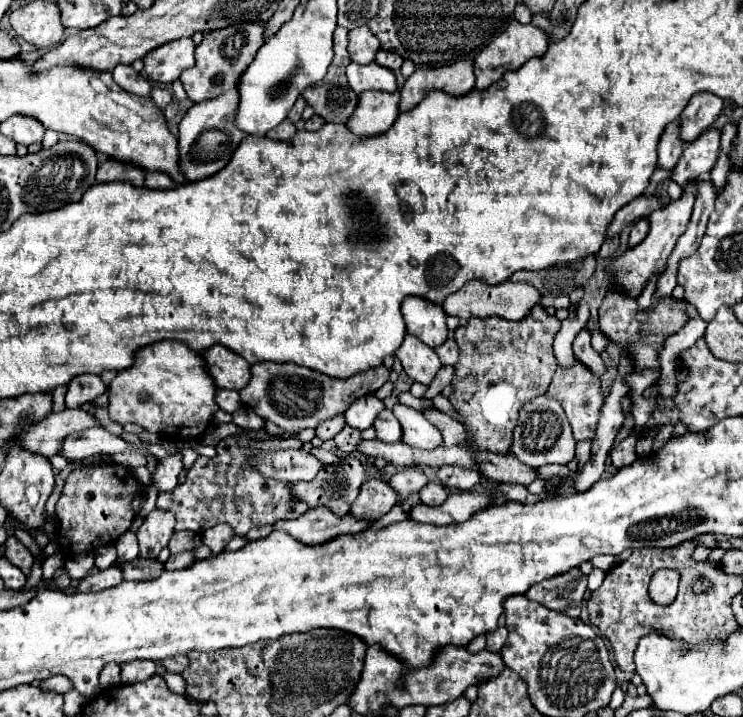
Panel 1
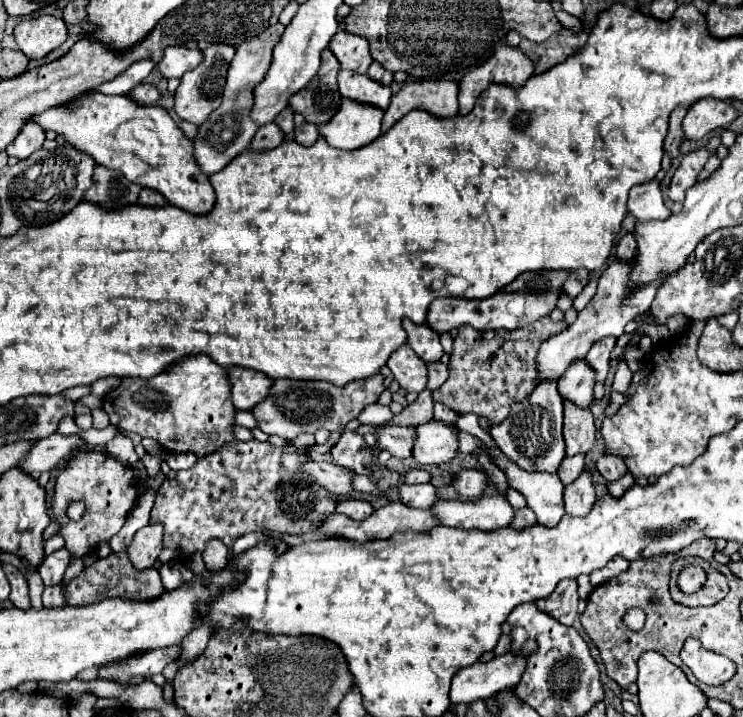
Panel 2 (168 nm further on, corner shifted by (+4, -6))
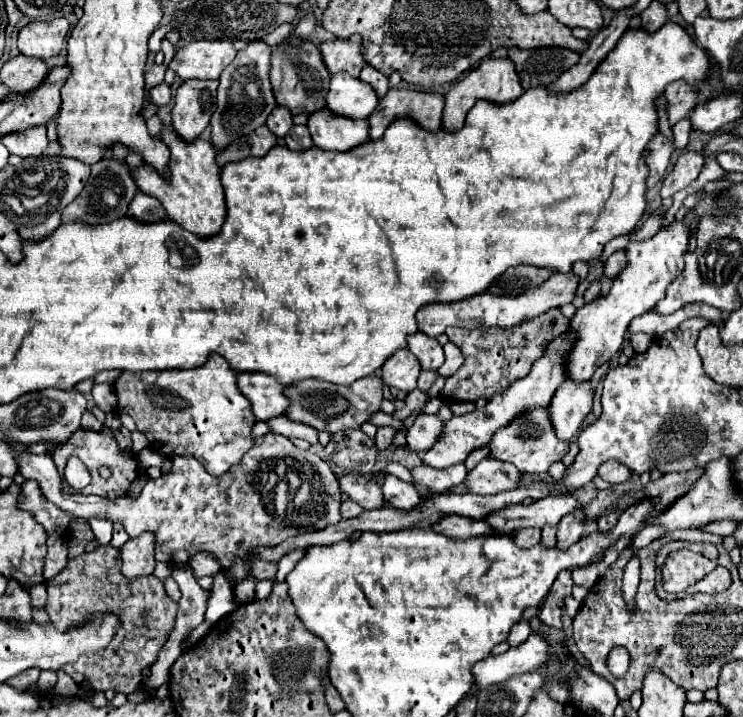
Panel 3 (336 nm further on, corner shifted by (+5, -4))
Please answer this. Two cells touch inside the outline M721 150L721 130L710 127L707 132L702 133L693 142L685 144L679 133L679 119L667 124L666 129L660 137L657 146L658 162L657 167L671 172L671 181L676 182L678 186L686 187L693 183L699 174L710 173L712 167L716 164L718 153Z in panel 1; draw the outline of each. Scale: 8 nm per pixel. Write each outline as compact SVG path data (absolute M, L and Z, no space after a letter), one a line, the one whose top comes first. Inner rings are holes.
M679 119L667 124L666 129L660 137L657 146L658 162L657 167L670 172L676 167L679 158L684 151L685 143L679 133Z
M710 127L693 142L685 145L682 156L671 171L671 181L686 187L693 183L699 174L710 173L716 164L721 150L721 130Z

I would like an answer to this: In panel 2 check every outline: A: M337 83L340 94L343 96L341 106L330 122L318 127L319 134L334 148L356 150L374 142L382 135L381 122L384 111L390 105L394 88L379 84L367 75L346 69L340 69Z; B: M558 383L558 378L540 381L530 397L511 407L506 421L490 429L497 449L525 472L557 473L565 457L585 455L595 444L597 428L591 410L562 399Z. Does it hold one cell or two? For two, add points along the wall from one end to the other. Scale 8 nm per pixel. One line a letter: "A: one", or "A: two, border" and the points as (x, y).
A: two, border (343, 98), (350, 97), (364, 103), (377, 105), (384, 110)
B: two, border (563, 399), (562, 436), (567, 456)

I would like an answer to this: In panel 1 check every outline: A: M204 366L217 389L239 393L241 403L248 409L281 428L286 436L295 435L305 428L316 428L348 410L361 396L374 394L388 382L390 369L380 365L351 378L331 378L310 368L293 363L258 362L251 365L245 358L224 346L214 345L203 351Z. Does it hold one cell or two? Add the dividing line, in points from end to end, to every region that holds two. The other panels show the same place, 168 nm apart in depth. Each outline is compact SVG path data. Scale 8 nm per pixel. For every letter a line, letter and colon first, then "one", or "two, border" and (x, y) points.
A: two, border (251, 365), (250, 379), (239, 393)

